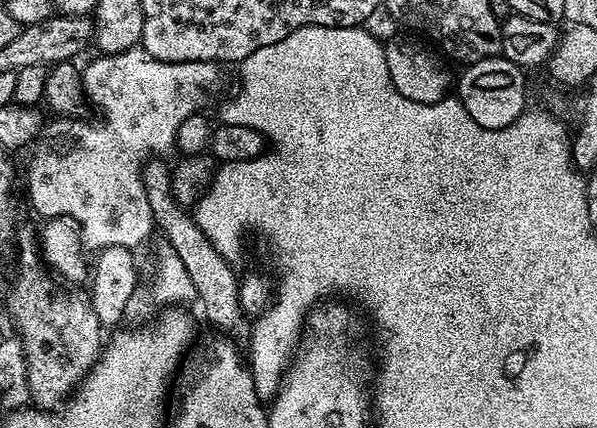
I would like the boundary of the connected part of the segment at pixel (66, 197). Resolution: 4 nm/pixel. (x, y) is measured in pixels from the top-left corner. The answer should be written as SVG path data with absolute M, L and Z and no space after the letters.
M143 49L127 50L118 54L101 54L90 64L89 67L80 71L81 82L84 86L84 94L86 99L91 103L92 109L97 109L101 113L101 119L89 122L87 118L57 118L53 123L49 123L42 129L36 144L35 152L29 164L29 196L31 204L36 212L41 214L40 217L57 218L60 215L66 215L73 218L80 224L81 238L85 242L86 249L99 251L109 246L125 246L129 249L138 249L137 246L147 241L149 233L154 233L155 223L149 205L147 204L147 196L143 188L141 168L146 162L150 161L154 156L165 156L169 149L173 150L177 145L177 133L180 125L192 114L198 113L201 107L201 90L197 90L197 85L193 79L193 73L199 68L199 62L164 62L163 60L155 60L155 56L151 56Z

